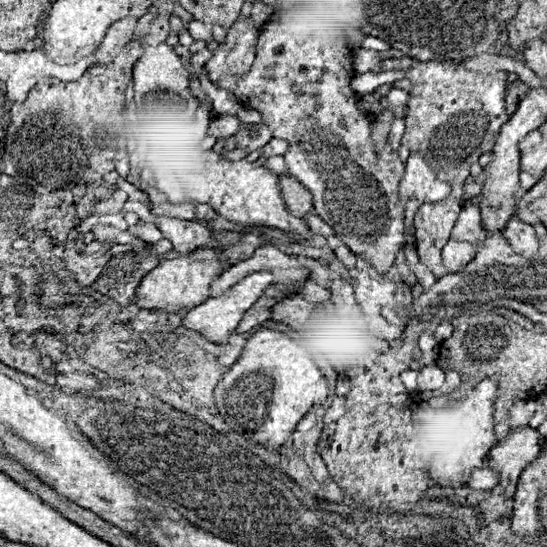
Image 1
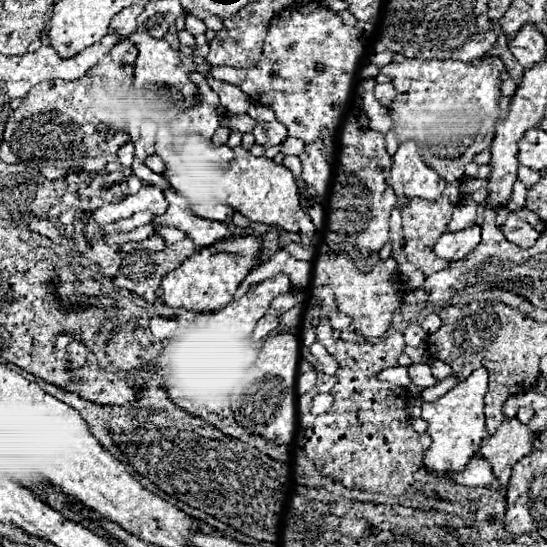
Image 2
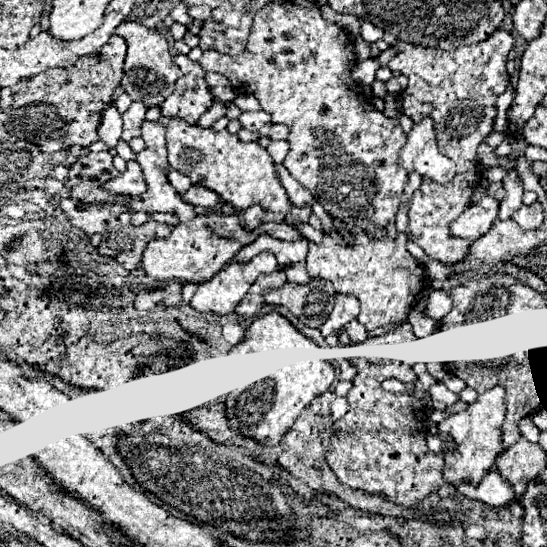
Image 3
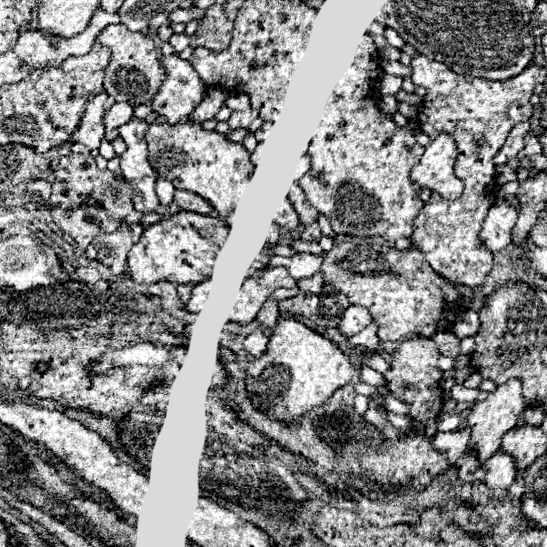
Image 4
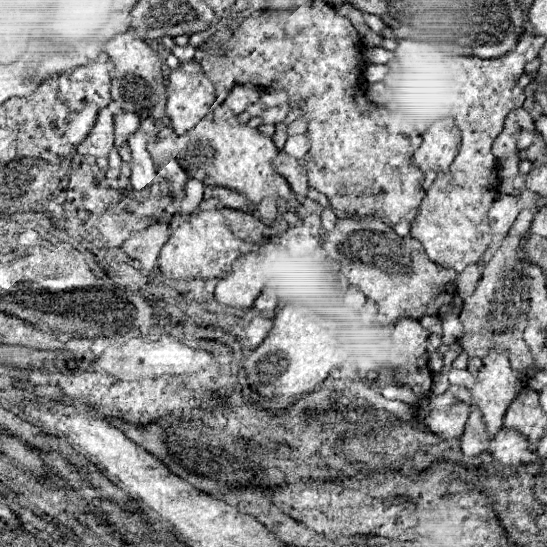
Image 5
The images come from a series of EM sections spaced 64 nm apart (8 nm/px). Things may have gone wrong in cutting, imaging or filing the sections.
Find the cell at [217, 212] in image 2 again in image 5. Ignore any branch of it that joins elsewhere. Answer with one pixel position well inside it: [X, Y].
[229, 196]

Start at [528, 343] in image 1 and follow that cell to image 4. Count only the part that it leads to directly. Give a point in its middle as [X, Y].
[520, 321]

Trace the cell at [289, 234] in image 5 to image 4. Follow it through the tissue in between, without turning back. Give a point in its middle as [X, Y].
[302, 264]

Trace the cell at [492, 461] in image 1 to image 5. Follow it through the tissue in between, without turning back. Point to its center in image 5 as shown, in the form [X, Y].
[525, 414]

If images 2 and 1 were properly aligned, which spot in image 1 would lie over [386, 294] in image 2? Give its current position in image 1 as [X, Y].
[402, 295]

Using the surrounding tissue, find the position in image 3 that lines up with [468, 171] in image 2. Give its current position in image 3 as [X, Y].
[478, 155]

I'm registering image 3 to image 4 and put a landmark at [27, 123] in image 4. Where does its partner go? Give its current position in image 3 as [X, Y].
[43, 117]

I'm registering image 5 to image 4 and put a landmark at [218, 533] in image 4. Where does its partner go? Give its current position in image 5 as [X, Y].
[200, 526]

